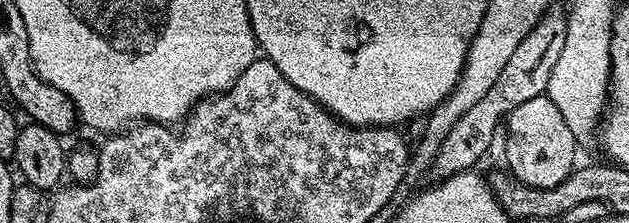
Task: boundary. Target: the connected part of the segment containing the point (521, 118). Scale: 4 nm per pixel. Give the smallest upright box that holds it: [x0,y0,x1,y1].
[505,96,577,189]

